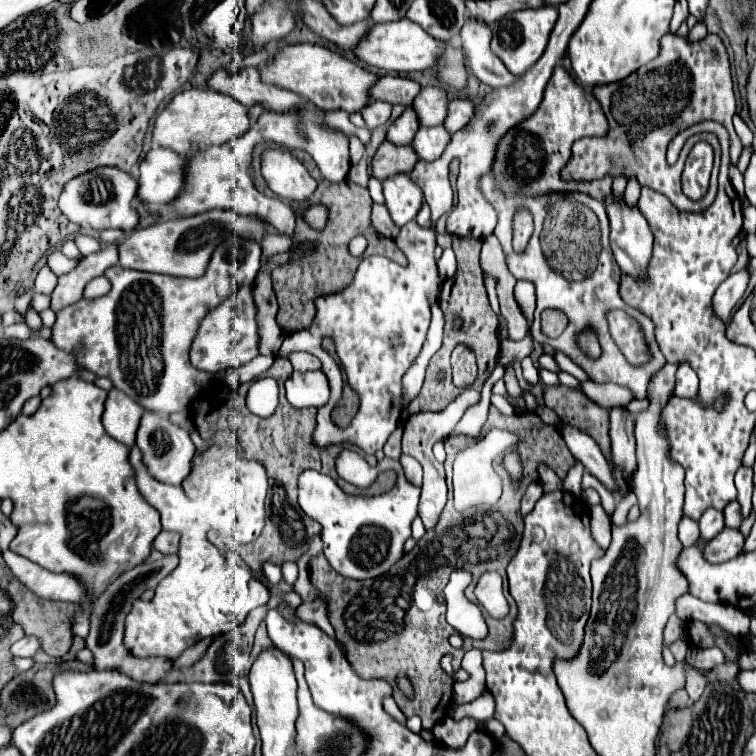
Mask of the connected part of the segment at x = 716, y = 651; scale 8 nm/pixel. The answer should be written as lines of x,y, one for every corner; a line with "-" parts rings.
709,648
709,650
687,650
687,662
695,664
695,666
703,666
703,668
715,668
719,664
723,664
727,660
725,652
721,648

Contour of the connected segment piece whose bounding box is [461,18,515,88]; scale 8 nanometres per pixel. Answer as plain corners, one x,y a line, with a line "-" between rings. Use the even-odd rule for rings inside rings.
467,18
465,26
461,28
461,48
465,52
467,64
471,72
483,82
493,88
509,86
515,76
503,68
503,62
491,52
491,38
493,32
487,22
477,18

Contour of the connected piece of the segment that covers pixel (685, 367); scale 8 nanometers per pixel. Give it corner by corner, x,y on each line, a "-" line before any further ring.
681,364
677,368
677,384
675,384
675,396
683,396
683,398
691,398
697,392
697,376
695,372
689,368
689,364

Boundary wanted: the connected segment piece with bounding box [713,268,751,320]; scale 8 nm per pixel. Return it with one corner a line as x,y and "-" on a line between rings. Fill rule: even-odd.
741,268
739,272
733,272
715,292
713,296
713,308
715,308
715,314
721,318
721,320
729,320
731,316
731,310
733,306
741,300
741,296
745,294
745,288
749,284
749,278
751,278
751,272
747,268

